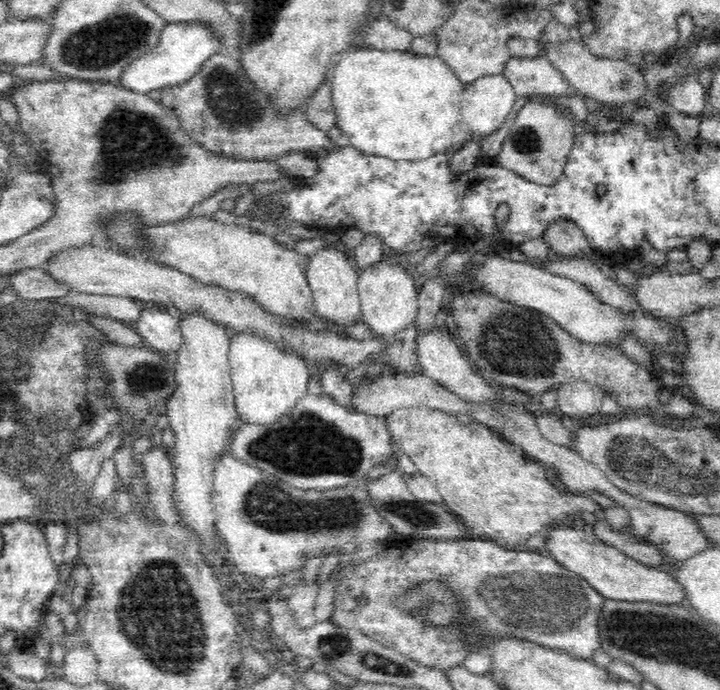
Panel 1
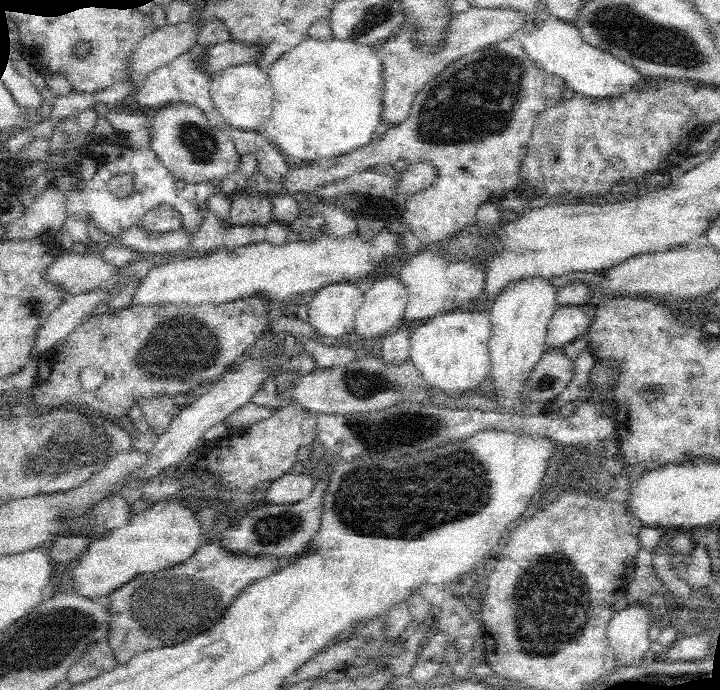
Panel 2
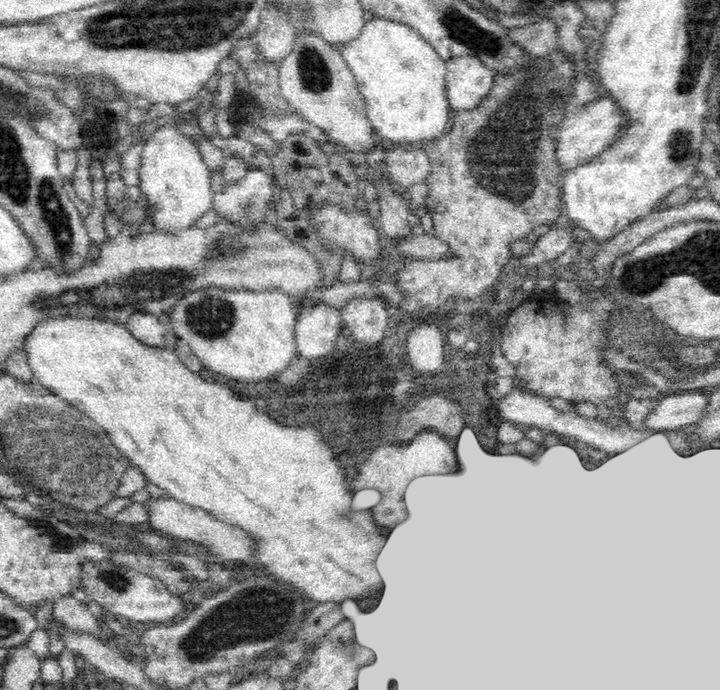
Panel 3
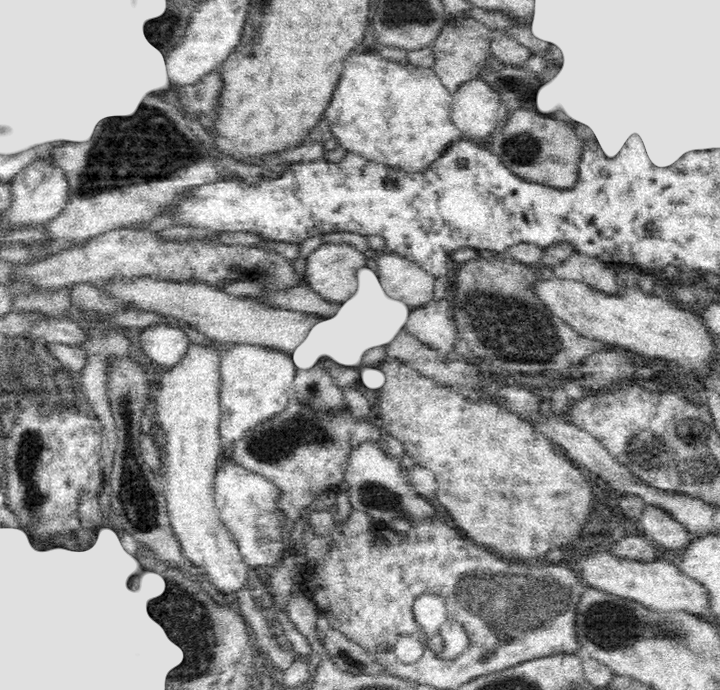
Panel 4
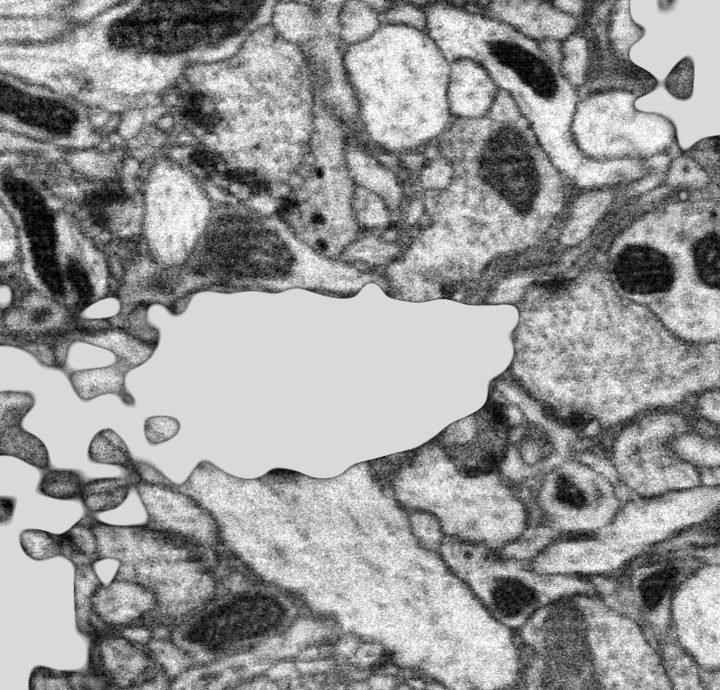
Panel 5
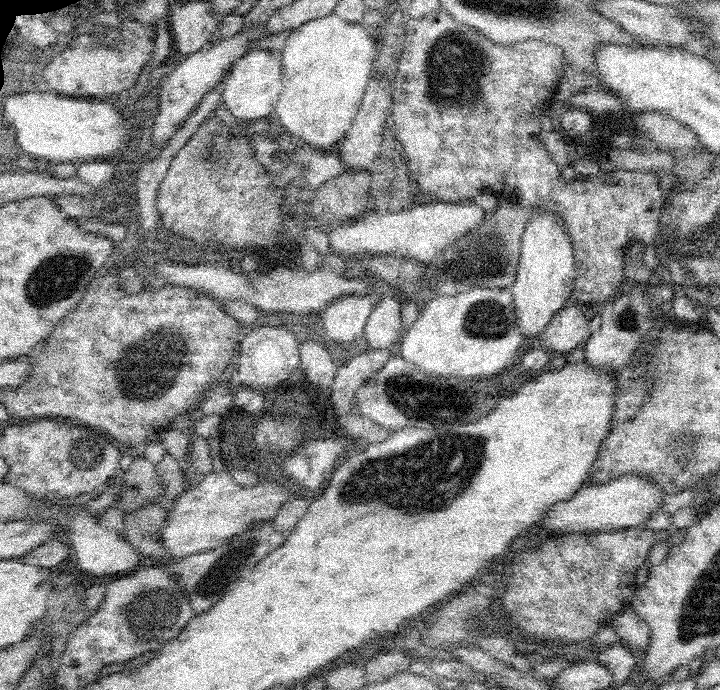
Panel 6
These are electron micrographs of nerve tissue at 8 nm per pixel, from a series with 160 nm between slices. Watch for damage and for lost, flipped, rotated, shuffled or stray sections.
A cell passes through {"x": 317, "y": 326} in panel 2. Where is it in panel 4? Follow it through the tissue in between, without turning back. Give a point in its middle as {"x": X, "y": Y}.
{"x": 404, "y": 287}

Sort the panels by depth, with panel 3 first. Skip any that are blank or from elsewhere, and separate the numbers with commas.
3, 5, 6, 2, 1, 4

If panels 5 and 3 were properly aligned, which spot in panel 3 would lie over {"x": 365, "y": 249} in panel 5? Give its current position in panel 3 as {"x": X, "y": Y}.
{"x": 368, "y": 248}

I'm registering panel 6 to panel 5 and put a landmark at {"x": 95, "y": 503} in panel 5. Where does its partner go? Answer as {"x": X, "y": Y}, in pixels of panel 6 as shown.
{"x": 634, "y": 509}

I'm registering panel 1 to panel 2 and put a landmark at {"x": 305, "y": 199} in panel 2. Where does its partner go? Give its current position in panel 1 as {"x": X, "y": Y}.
{"x": 419, "y": 196}

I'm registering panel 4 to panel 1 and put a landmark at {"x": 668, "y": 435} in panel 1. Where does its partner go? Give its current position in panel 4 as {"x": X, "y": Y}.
{"x": 675, "y": 419}

